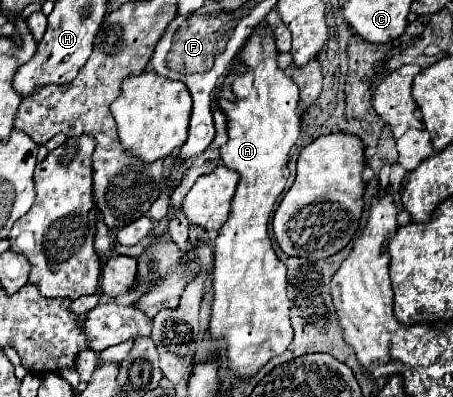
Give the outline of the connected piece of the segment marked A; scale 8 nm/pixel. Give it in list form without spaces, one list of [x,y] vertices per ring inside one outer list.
[[[261,22],[243,44],[239,52],[239,62],[249,68],[231,84],[235,100],[219,96],[219,108],[227,118],[227,142],[221,146],[221,160],[227,168],[239,174],[239,184],[231,202],[231,214],[219,230],[219,238],[215,240],[215,254],[213,254],[215,296],[213,296],[209,332],[215,342],[227,344],[229,368],[239,376],[249,378],[257,374],[259,368],[263,368],[271,358],[285,352],[293,340],[293,328],[289,322],[291,302],[287,298],[287,268],[273,250],[267,226],[273,204],[283,192],[285,182],[289,178],[289,168],[287,168],[289,150],[293,148],[293,144],[301,134],[301,114],[299,114],[299,88],[277,66],[275,34],[265,22]]]

